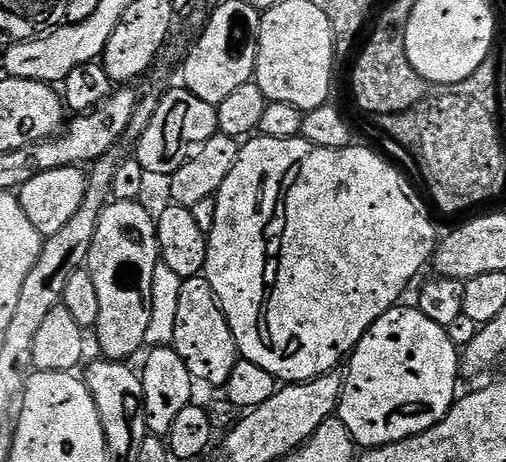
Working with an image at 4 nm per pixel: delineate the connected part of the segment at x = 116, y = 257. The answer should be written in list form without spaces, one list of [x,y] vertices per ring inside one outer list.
[[[140,200],[113,201],[105,206],[95,227],[95,239],[91,243],[87,268],[99,295],[99,319],[95,326],[100,356],[111,361],[128,362],[132,353],[137,353],[145,345],[145,336],[151,319],[155,315],[155,282],[161,248],[157,242],[157,222],[154,214],[141,206]]]

